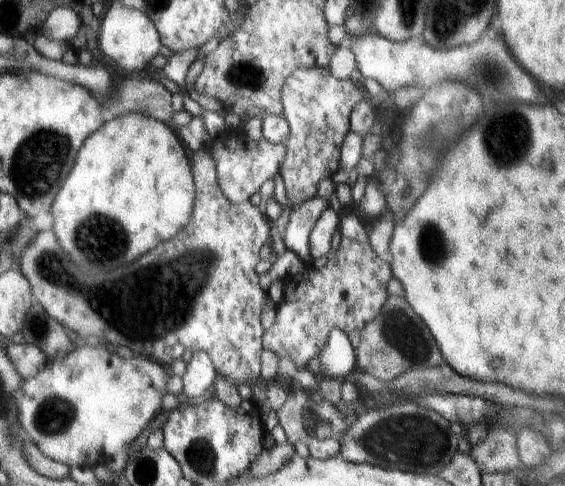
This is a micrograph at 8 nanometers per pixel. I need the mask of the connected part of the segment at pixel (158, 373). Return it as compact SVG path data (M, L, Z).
M105 346L74 348L67 356L59 358L55 366L51 362L34 379L22 382L16 395L20 421L31 442L49 458L69 467L79 465L92 469L115 458L134 442L153 418L161 414L161 400L169 393L170 376L161 363L149 360L149 357L135 356L123 360Z

